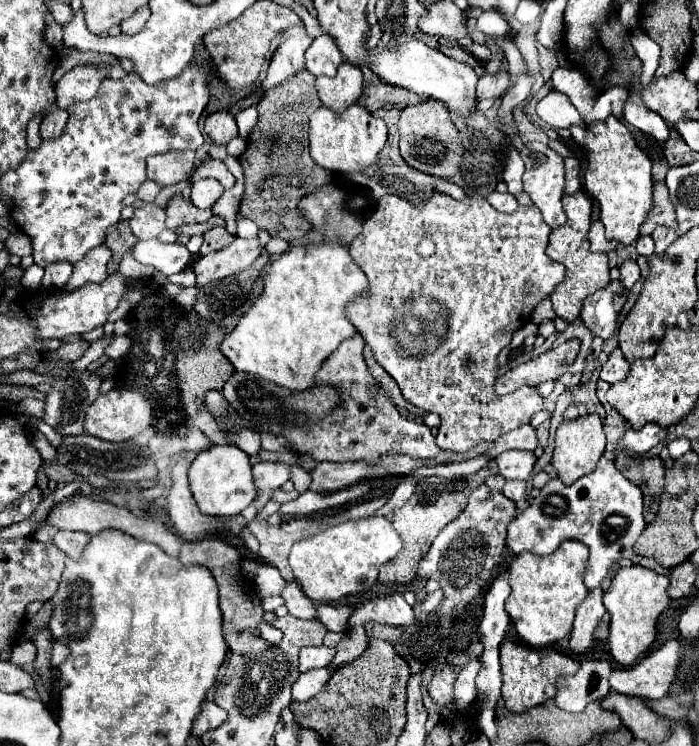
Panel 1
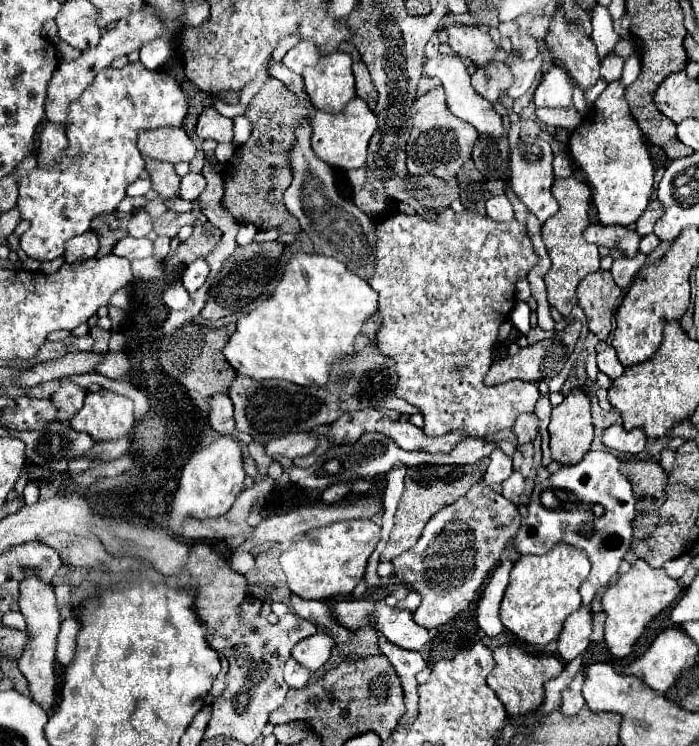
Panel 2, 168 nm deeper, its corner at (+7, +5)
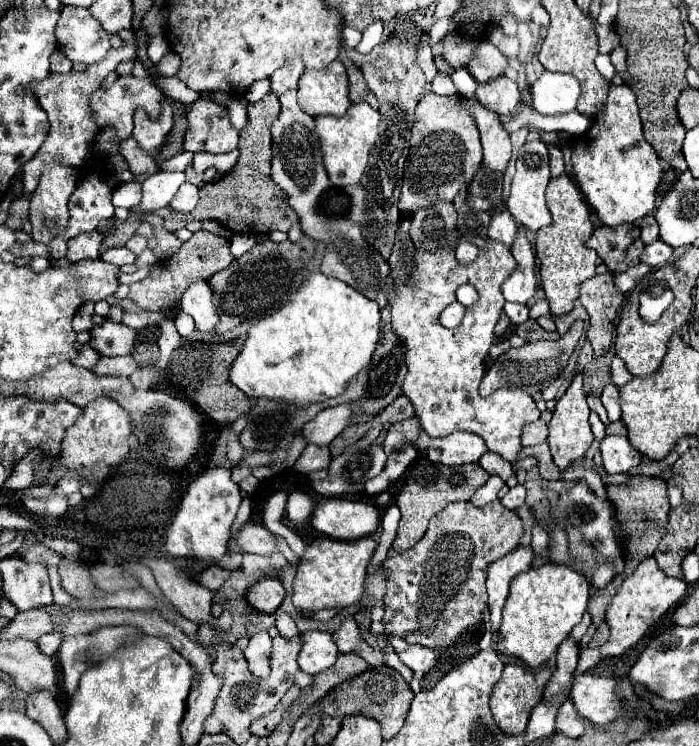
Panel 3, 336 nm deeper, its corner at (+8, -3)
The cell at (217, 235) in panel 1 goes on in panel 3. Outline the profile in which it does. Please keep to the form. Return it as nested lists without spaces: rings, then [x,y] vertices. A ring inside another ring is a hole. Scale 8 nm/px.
[[[199,230],[195,232],[187,242],[183,242],[183,246],[177,250],[177,254],[173,254],[167,260],[161,260],[155,264],[153,272],[141,280],[141,282],[133,282],[129,286],[129,300],[135,302],[137,306],[141,306],[143,310],[149,312],[157,312],[163,308],[171,308],[181,300],[181,294],[185,292],[185,288],[195,282],[195,280],[209,280],[215,272],[227,268],[233,262],[233,254],[229,250],[229,242],[223,236]]]

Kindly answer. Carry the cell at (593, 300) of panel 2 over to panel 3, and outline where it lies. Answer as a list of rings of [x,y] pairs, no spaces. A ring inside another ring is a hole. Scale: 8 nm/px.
[[[605,272],[585,280],[579,286],[579,302],[589,314],[587,340],[593,346],[595,356],[609,352],[613,342],[613,324],[625,296],[613,286],[613,274]]]

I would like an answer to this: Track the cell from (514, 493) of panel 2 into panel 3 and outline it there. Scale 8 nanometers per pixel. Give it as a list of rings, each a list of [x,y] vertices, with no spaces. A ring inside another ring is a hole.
[[[517,484],[515,488],[511,488],[503,498],[501,498],[501,504],[509,510],[517,510],[521,504],[525,502],[525,486],[523,484]]]

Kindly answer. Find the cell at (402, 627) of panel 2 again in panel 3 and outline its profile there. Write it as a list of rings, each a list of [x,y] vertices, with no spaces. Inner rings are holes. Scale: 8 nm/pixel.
[[[389,634],[387,640],[395,648],[397,656],[401,658],[401,662],[405,666],[409,666],[413,672],[425,674],[437,662],[437,656],[439,656],[437,650],[431,650],[431,648],[425,648],[425,646],[417,646],[417,644],[407,644],[403,638],[397,638],[397,634]]]

